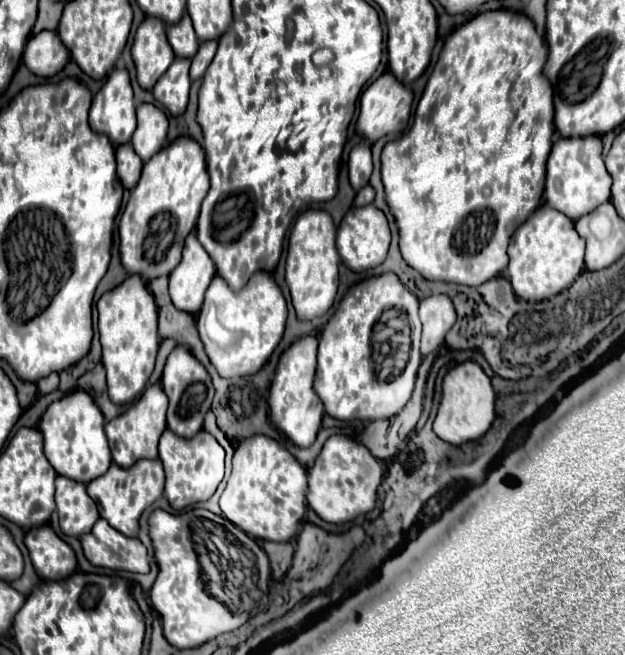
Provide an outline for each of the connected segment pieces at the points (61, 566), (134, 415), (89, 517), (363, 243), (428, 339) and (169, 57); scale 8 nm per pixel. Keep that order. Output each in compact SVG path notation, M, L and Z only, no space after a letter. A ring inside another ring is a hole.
M39 525L29 529L25 535L25 547L41 579L59 581L69 577L77 569L73 549L61 537L57 537L51 525Z
M159 383L149 385L141 399L133 403L123 415L111 419L105 425L105 433L109 439L113 461L121 467L131 467L137 459L157 459L157 441L165 431L165 411L167 411L167 395Z
M59 475L55 479L55 487L55 503L61 531L73 537L89 533L93 523L99 519L99 511L97 503L87 495L85 483Z
M373 203L367 207L353 207L347 211L347 215L341 219L337 229L337 251L341 255L341 261L353 269L353 271L367 271L383 263L387 249L391 243L387 217L381 209L377 209Z
M431 295L421 299L419 317L423 323L421 355L429 355L445 341L445 333L455 323L455 307L447 295Z
M145 17L137 27L131 55L137 67L137 83L143 89L153 89L155 81L173 63L175 53L165 37L165 23L157 17Z

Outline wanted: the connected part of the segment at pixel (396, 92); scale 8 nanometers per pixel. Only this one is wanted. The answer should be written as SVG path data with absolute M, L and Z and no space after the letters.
M385 71L377 81L373 81L359 99L359 119L357 119L357 131L365 135L369 141L377 141L383 135L389 133L401 133L411 115L411 103L413 103L413 91L399 83L393 73Z

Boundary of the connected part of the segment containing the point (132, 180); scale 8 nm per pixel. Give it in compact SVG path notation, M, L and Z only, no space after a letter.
M129 143L119 145L115 155L117 155L117 175L123 183L123 187L125 189L135 187L135 183L139 181L139 175L141 175L143 161L139 159L139 155L135 155L135 151Z

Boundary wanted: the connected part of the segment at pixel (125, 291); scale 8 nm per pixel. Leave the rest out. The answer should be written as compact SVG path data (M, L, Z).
M139 275L127 277L121 285L105 291L97 301L99 311L99 339L103 345L103 367L107 371L107 387L113 403L131 403L153 373L155 355L159 349L157 307L153 295L147 291Z

